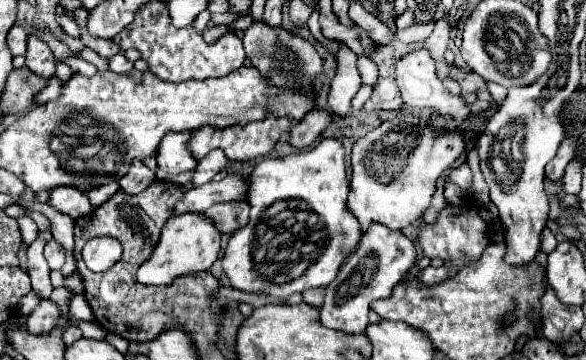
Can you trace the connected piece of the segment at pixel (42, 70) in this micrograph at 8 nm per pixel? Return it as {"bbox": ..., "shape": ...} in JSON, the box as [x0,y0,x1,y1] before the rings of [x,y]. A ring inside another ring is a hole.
{"bbox":[25,35,55,77],"shape":[[[31,35],[27,41],[27,53],[25,53],[25,65],[41,75],[41,77],[53,77],[55,75],[55,57],[49,49],[49,45],[45,41],[41,41],[39,37]]]}

